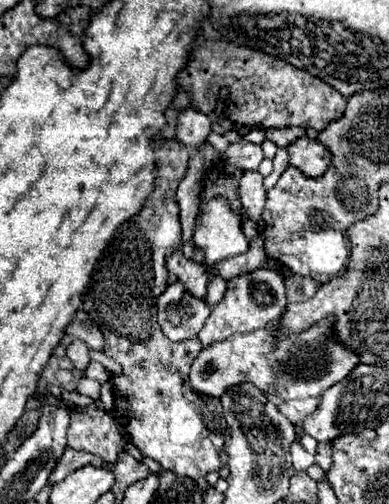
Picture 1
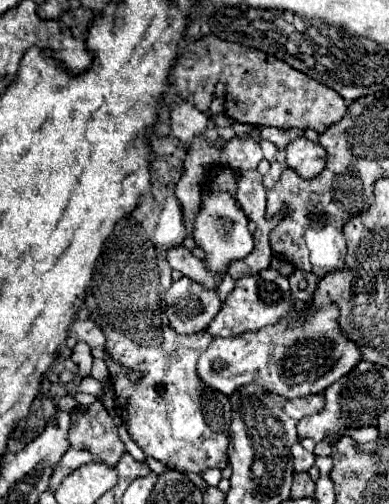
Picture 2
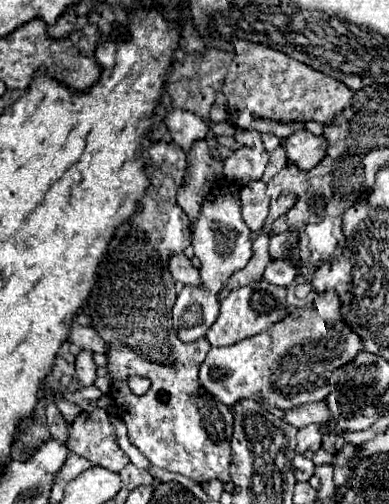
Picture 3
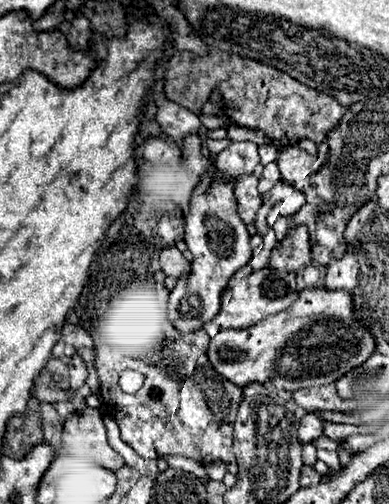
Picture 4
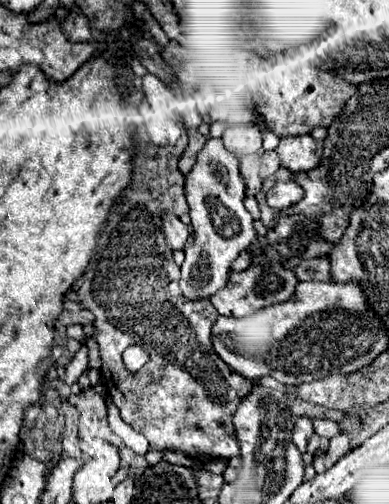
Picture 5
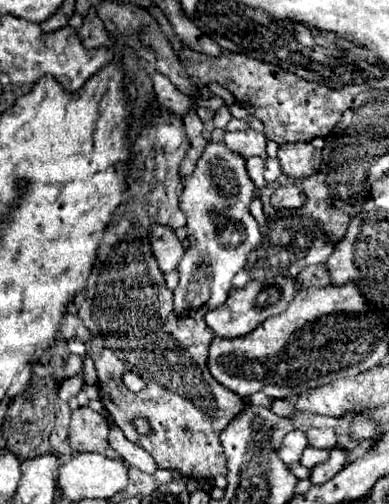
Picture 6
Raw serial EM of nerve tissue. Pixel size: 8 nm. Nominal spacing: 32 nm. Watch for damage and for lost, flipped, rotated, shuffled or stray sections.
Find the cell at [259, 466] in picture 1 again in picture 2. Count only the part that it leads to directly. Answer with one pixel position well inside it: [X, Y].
[253, 488]

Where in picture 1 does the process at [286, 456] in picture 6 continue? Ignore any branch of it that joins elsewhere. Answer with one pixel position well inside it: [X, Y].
[369, 393]

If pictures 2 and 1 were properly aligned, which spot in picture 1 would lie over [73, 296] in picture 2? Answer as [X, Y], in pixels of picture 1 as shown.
[69, 295]

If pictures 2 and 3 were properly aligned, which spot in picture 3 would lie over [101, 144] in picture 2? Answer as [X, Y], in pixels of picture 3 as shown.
[102, 152]

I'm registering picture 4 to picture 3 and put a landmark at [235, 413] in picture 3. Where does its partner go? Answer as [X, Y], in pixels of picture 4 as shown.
[241, 393]

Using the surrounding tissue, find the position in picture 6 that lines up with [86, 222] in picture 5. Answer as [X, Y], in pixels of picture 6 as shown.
[87, 239]

